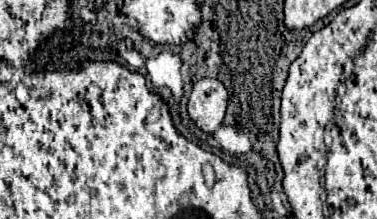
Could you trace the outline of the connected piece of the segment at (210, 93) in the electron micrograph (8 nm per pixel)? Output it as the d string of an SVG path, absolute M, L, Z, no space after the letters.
M199 80L189 98L189 116L199 128L213 134L223 122L227 108L227 90L219 80Z

